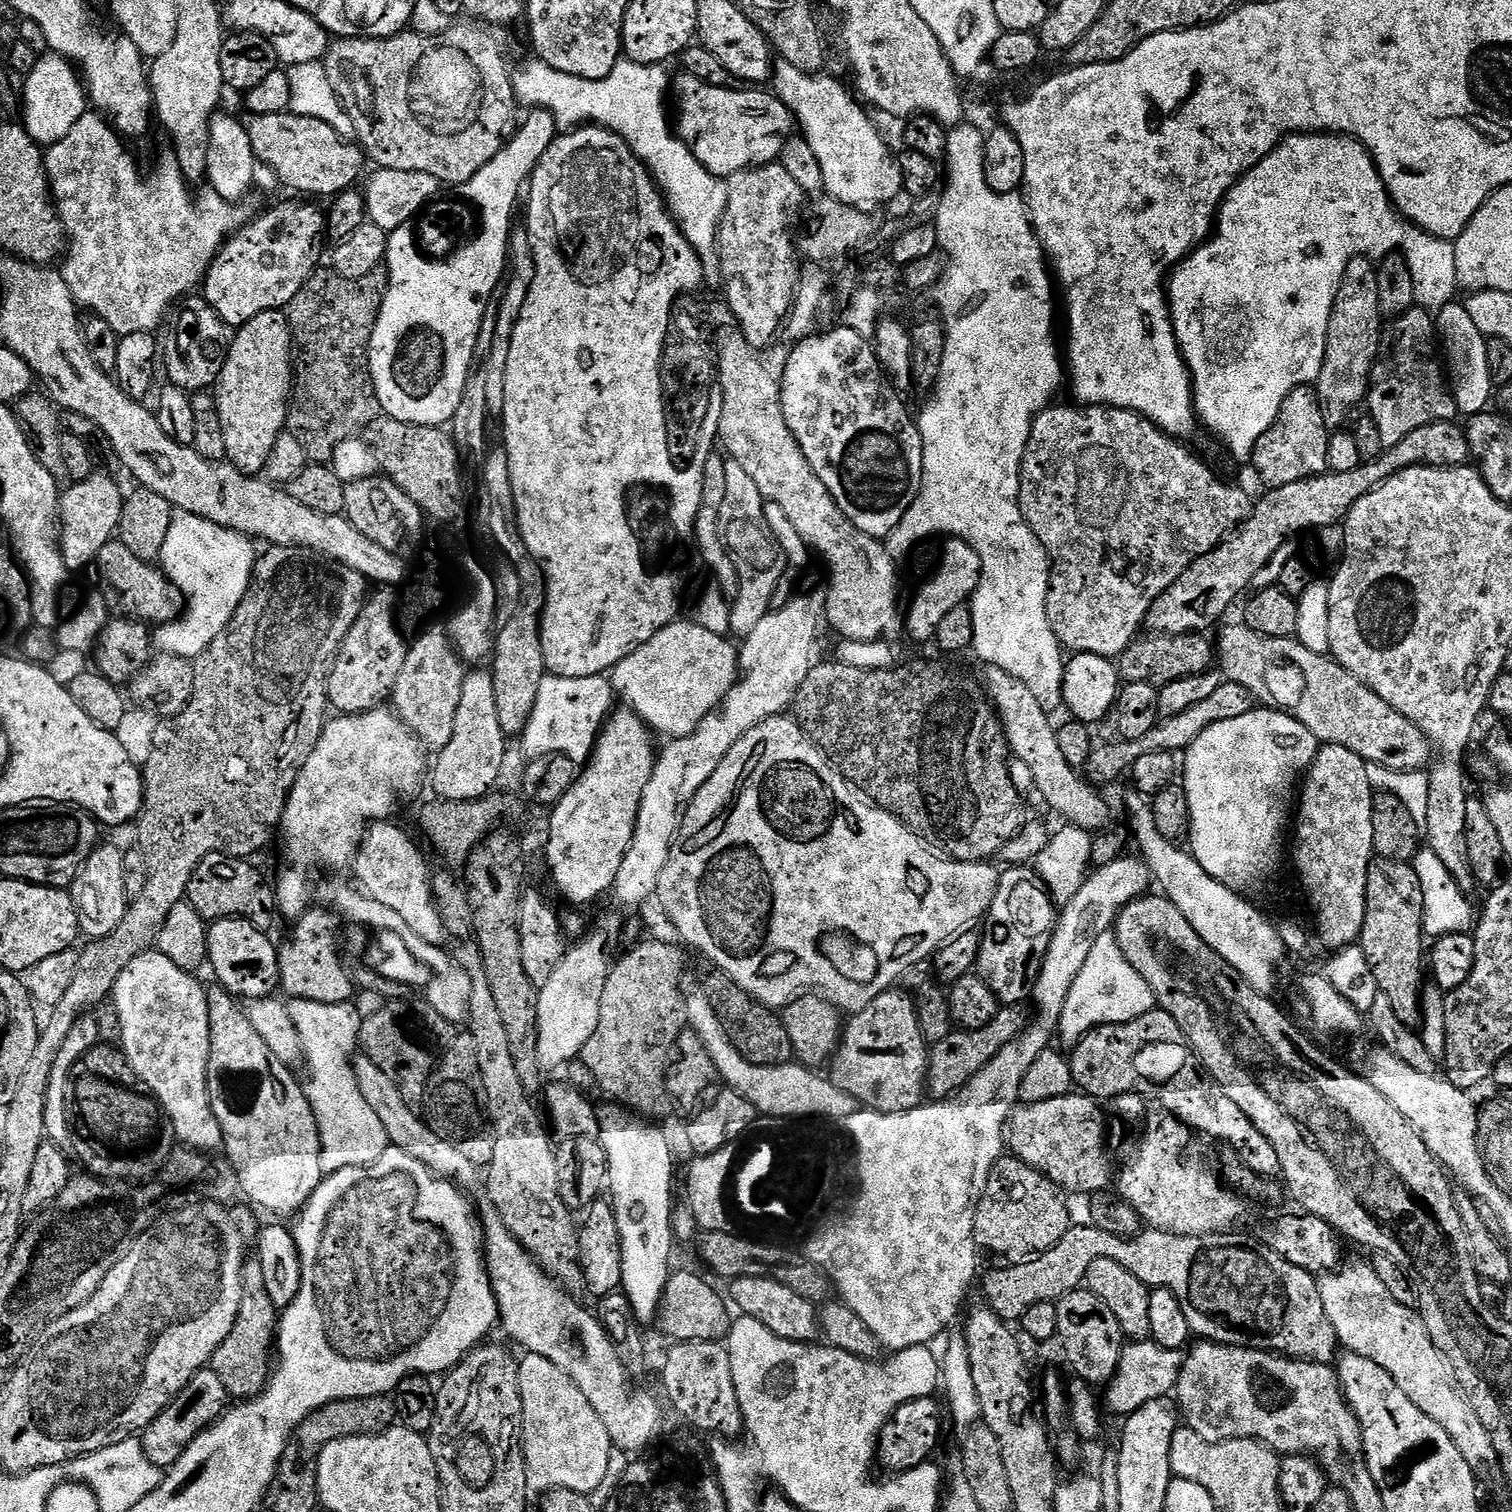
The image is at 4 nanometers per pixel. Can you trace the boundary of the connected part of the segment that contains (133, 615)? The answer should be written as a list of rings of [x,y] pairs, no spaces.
[[[113,538],[102,546],[102,550],[96,556],[96,564],[104,575],[104,580],[116,591],[120,600],[128,600],[127,619],[139,620],[149,626],[163,626],[171,624],[182,612],[182,597],[179,588],[168,579],[163,568],[153,561],[138,558],[128,547],[119,540]]]

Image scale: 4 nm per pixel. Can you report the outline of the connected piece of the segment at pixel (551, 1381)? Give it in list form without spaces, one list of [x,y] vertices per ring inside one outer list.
[[[533,1352],[527,1353],[519,1361],[520,1365],[520,1397],[522,1398],[522,1410],[524,1411],[524,1465],[526,1466],[526,1486],[528,1487],[528,1495],[532,1498],[543,1497],[546,1492],[553,1492],[561,1488],[562,1490],[574,1490],[575,1492],[583,1492],[590,1494],[594,1490],[598,1490],[598,1486],[602,1486],[602,1478],[606,1478],[606,1466],[610,1466],[610,1454],[614,1450],[614,1445],[610,1434],[606,1434],[606,1426],[602,1426],[602,1418],[598,1418],[598,1414],[594,1414],[594,1406],[590,1406],[590,1402],[586,1400],[586,1394],[582,1394],[582,1390],[572,1381],[570,1374],[566,1374],[554,1366],[554,1362],[550,1362],[546,1358],[542,1358]]]

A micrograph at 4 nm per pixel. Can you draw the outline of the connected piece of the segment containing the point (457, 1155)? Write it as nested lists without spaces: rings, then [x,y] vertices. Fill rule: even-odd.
[[[357,1055],[352,1065],[358,1090],[362,1090],[362,1098],[366,1098],[366,1103],[374,1109],[374,1114],[378,1114],[382,1126],[386,1126],[389,1145],[406,1150],[410,1158],[418,1158],[418,1162],[422,1162],[422,1166],[426,1166],[434,1175],[447,1178],[459,1185],[461,1189],[468,1190],[476,1180],[477,1164],[470,1162],[470,1158],[466,1158],[455,1146],[450,1146],[450,1142],[438,1138],[438,1134],[430,1130],[423,1115],[417,1109],[406,1106],[402,1094],[398,1094],[398,1086],[394,1086],[394,1082],[391,1082],[390,1078],[382,1073],[382,1070],[379,1070],[368,1056]]]

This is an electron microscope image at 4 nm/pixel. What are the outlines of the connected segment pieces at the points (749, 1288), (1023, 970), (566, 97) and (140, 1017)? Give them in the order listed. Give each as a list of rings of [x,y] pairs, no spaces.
[[[740,1276],[727,1285],[727,1295],[732,1295],[731,1303],[736,1303],[737,1313],[754,1318],[766,1326],[778,1338],[798,1342],[799,1344],[813,1343],[821,1335],[820,1317],[818,1308],[812,1300],[799,1296],[790,1286],[768,1276]]]
[[[1008,866],[1000,872],[992,904],[982,921],[975,971],[994,990],[1001,1005],[1020,1006],[1031,997],[1057,919],[1057,905],[1046,895],[1035,867]]]
[[[535,58],[529,59],[529,64],[524,64],[520,68],[520,73],[512,76],[512,89],[516,92],[516,99],[521,105],[532,104],[533,109],[551,112],[557,125],[561,129],[571,130],[581,126],[599,126],[609,128],[611,132],[616,132],[628,143],[632,153],[647,166],[649,174],[656,181],[657,188],[660,189],[664,203],[667,204],[673,220],[680,228],[681,234],[688,239],[690,246],[704,261],[704,274],[709,281],[720,280],[720,257],[716,250],[716,229],[720,227],[720,219],[726,206],[726,194],[728,193],[725,181],[718,176],[712,176],[694,158],[694,154],[685,146],[683,140],[674,131],[670,123],[670,112],[664,109],[664,94],[670,90],[670,76],[658,64],[639,64],[627,58],[617,60],[614,70],[606,78],[597,80],[583,80],[574,78],[574,74],[562,74],[546,62]]]
[[[157,950],[138,954],[130,966],[126,966],[112,988],[110,1004],[116,1007],[116,1020],[120,1023],[119,1047],[128,1064],[138,1074],[138,1078],[148,1087],[149,1093],[160,1105],[163,1113],[176,1132],[181,1145],[200,1154],[209,1154],[224,1143],[222,1126],[210,1110],[208,1093],[208,1063],[210,1062],[210,1010],[205,985],[196,981],[193,973],[179,969],[174,962]]]

